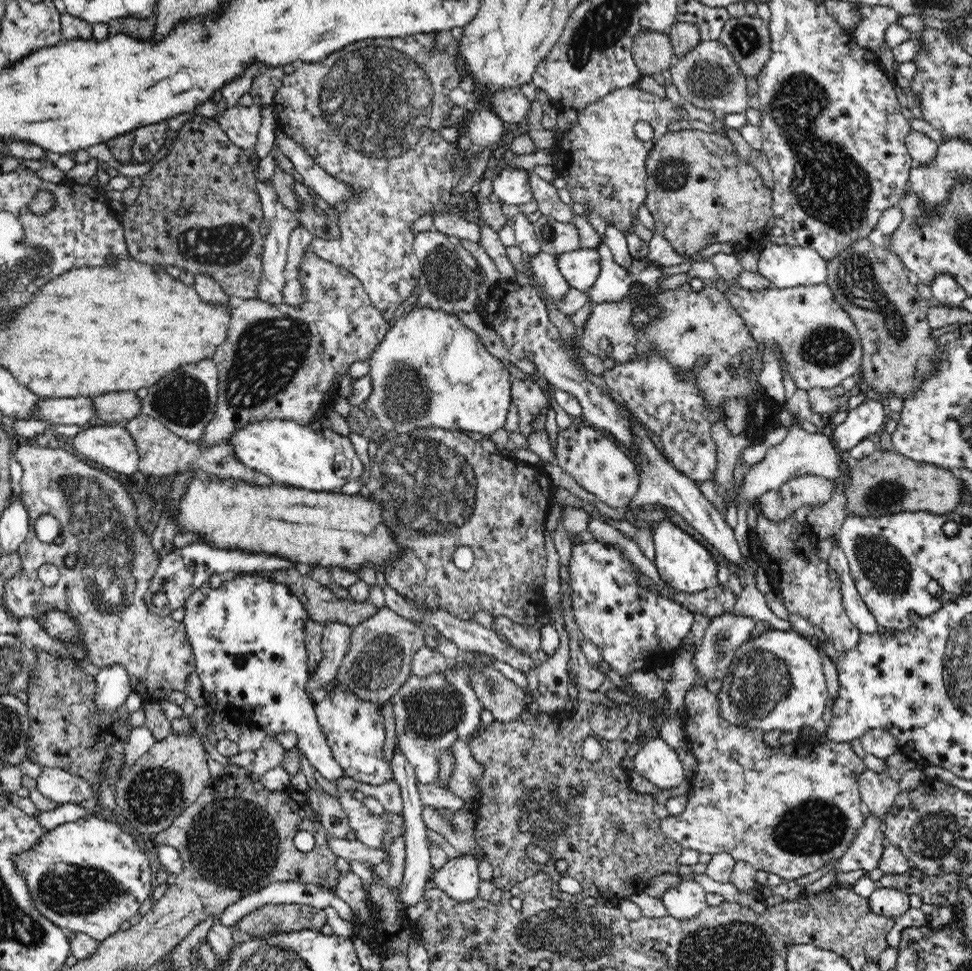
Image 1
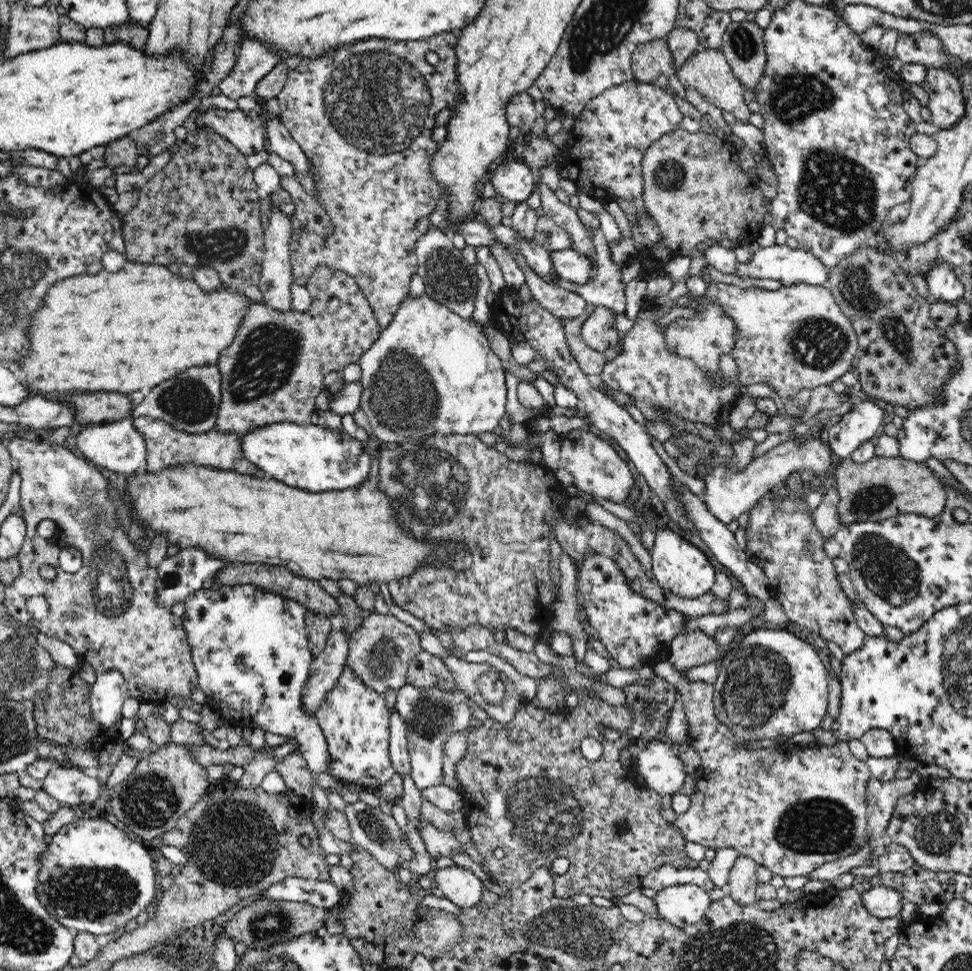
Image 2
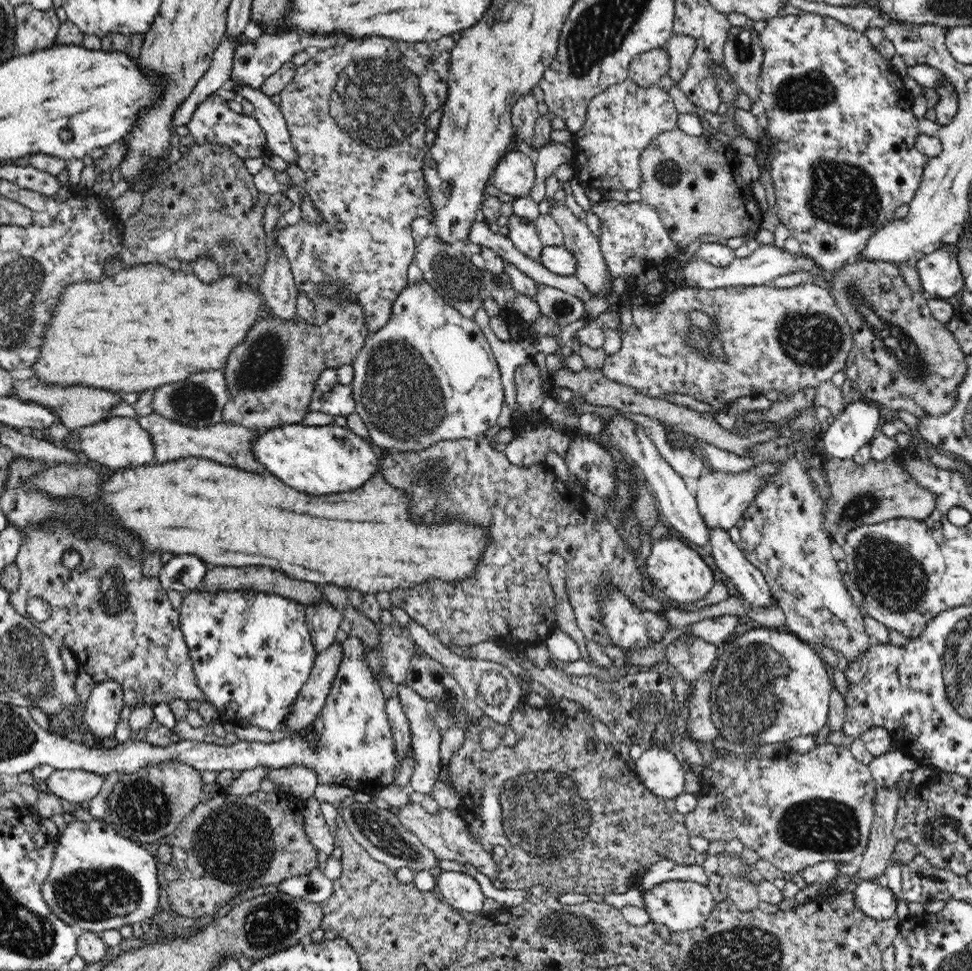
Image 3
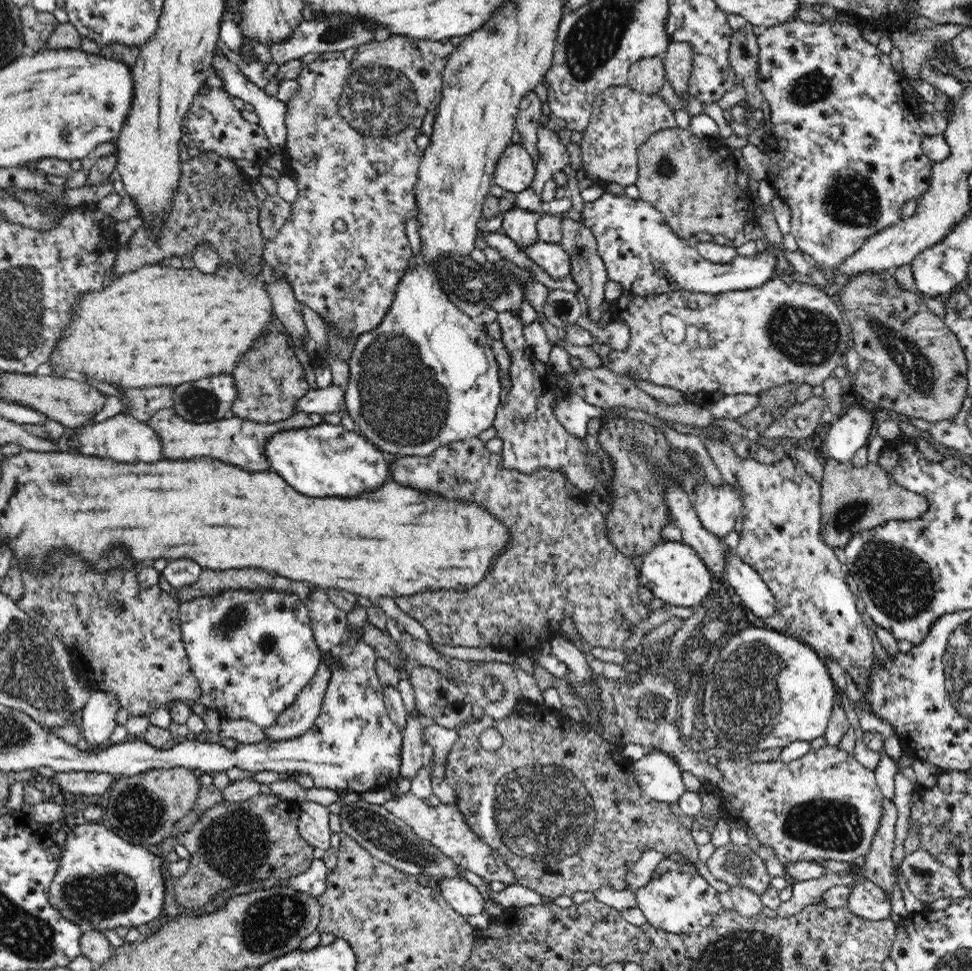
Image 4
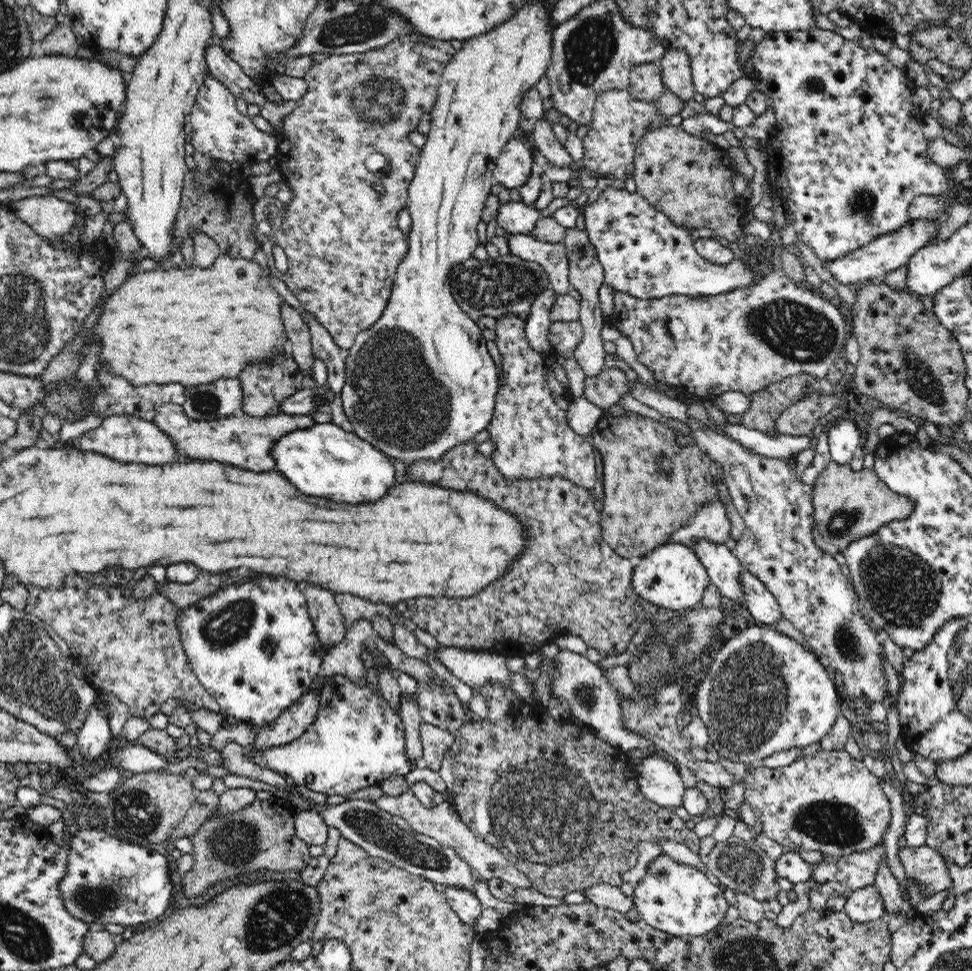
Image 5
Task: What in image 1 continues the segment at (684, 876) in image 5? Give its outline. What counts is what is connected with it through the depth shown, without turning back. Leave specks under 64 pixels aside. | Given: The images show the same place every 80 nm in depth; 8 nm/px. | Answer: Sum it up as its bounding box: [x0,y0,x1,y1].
[660,879,709,921]

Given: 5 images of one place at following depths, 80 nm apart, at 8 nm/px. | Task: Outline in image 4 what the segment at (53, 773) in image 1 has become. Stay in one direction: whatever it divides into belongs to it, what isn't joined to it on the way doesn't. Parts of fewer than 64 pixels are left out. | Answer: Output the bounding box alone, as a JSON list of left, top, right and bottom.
[56,772,117,796]

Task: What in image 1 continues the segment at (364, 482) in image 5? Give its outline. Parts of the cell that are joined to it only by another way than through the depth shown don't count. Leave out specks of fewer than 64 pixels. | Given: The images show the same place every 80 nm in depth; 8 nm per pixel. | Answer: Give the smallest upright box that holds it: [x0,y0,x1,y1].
[229,420,364,492]

